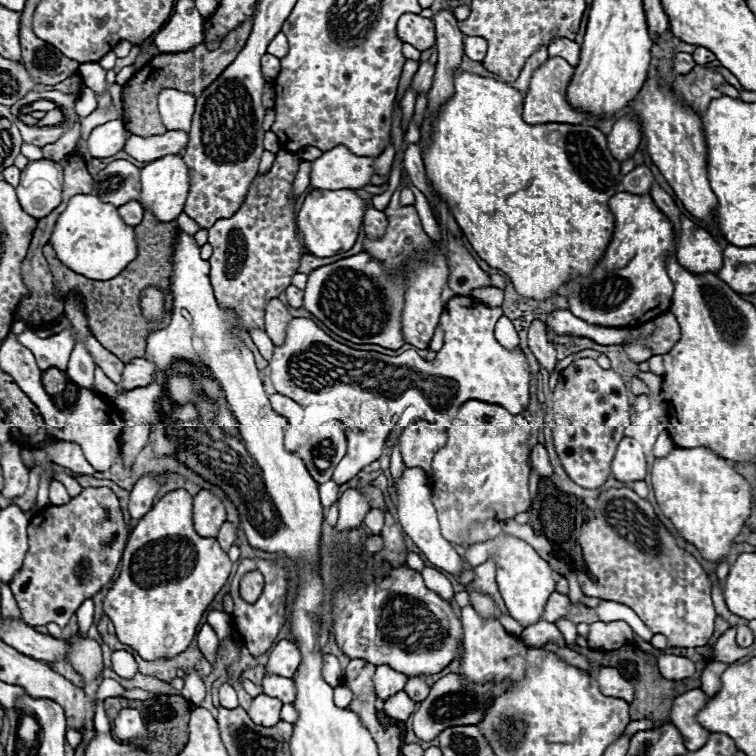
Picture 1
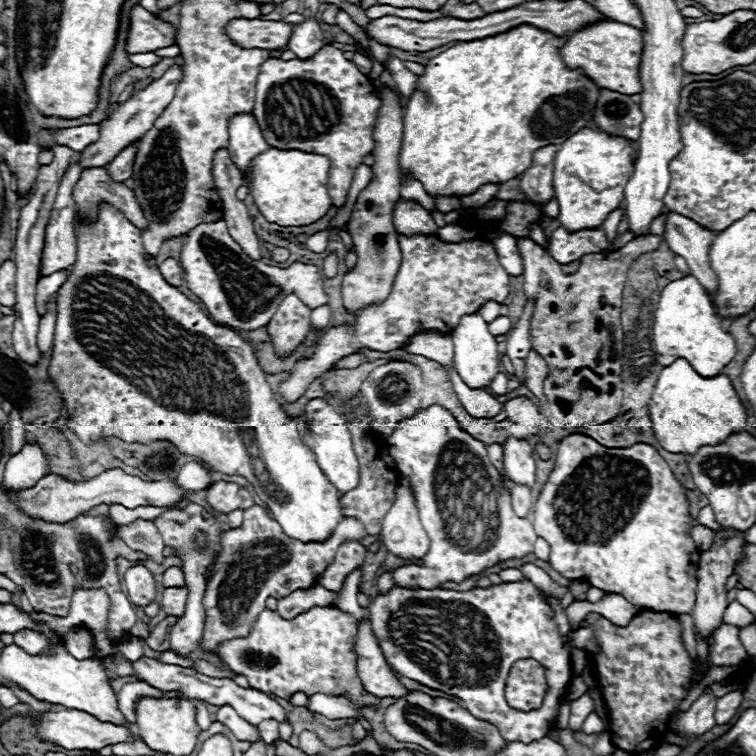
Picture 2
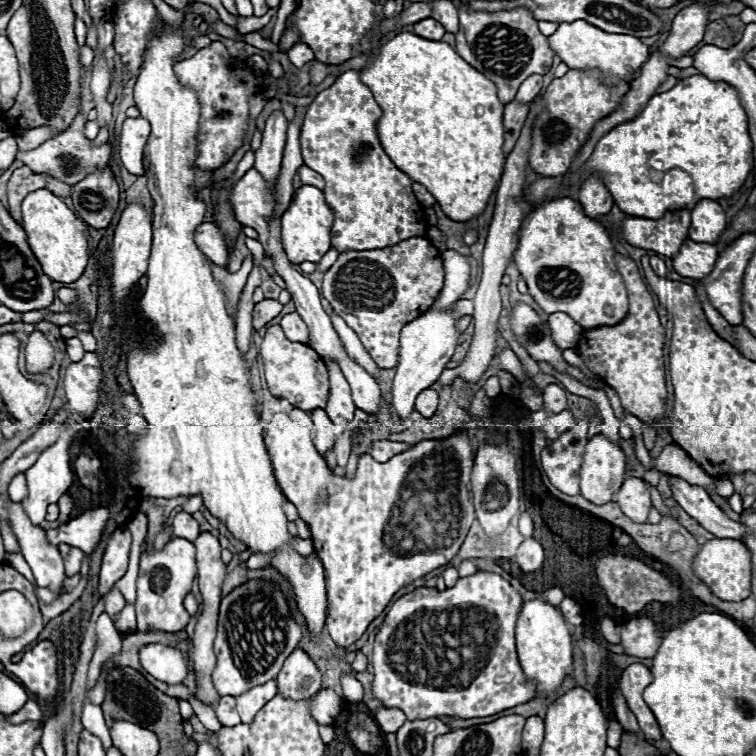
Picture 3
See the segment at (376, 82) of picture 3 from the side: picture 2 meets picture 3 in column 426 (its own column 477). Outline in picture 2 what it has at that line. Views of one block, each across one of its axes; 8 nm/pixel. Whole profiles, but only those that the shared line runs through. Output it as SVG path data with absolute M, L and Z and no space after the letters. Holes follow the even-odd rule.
M522 24L518 28L512 28L508 32L488 36L488 38L482 38L482 40L458 42L456 46L448 48L446 52L430 58L428 64L424 66L424 74L418 76L414 94L408 98L408 104L404 108L404 134L402 134L400 154L398 154L402 176L412 174L418 182L422 182L424 190L430 196L468 196L484 184L498 184L498 182L504 184L510 178L516 178L516 176L524 174L526 168L532 162L534 150L538 150L542 146L548 146L548 144L562 144L566 138L576 134L580 128L590 126L592 116L588 116L588 114L592 114L592 110L594 110L600 88L582 70L570 70L570 68L564 66L564 62L558 54L558 48L564 44L564 40L566 40L566 36L554 36L554 34L550 34L546 30L540 30L536 26Z

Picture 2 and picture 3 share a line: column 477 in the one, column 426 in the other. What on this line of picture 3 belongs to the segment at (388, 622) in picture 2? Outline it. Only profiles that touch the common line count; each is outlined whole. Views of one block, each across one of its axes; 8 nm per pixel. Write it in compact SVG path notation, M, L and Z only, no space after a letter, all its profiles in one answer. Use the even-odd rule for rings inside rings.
M476 572L474 576L468 578L460 578L456 582L456 586L446 588L446 590L436 590L436 588L418 588L402 598L398 598L394 602L394 606L390 608L390 612L386 614L378 634L376 634L376 642L374 642L374 656L372 656L372 664L374 664L374 682L372 682L372 692L374 696L384 704L384 706L396 706L400 710L404 710L406 718L438 718L438 716L456 716L456 718L480 718L480 716L494 716L502 710L514 708L518 704L524 704L528 700L532 700L536 696L536 684L530 682L518 662L516 656L516 646L514 646L514 628L516 628L516 618L518 618L518 610L520 610L522 598L520 594L510 586L508 580L504 580L498 574L490 574L490 572Z

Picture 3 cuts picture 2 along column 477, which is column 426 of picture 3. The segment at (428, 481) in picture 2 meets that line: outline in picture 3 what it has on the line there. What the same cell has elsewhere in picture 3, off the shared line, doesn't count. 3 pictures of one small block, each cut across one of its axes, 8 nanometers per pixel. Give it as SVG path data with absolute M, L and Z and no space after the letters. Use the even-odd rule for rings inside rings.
M300 408L276 412L266 428L264 442L274 466L276 480L282 486L286 498L298 508L302 520L308 522L314 550L326 568L326 628L340 648L348 648L366 632L368 624L388 606L400 588L448 564L462 548L468 530L476 520L470 492L474 454L468 432L452 432L442 440L420 440L406 452L392 456L388 462L376 462L370 454L364 454L358 460L354 476L348 478L336 476L334 470L328 468L326 460L318 454L310 440L310 428L310 414ZM320 494L326 494L324 504L318 504Z

